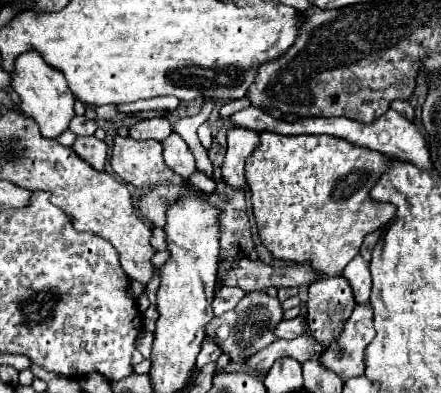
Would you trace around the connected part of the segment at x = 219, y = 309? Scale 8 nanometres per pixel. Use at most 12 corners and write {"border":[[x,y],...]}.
{"border":[[221,287],[213,301],[215,315],[223,315],[245,297],[239,287]]}

